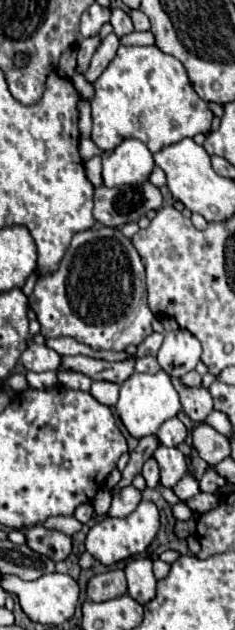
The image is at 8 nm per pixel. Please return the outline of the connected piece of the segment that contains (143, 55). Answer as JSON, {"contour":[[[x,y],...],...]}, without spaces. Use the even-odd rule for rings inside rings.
{"contour":[[[121,45],[115,59],[93,87],[91,139],[103,151],[117,147],[123,139],[135,137],[155,153],[183,137],[195,137],[197,133],[207,133],[211,129],[213,113],[189,85],[185,67],[175,57],[165,55],[159,47]]]}

